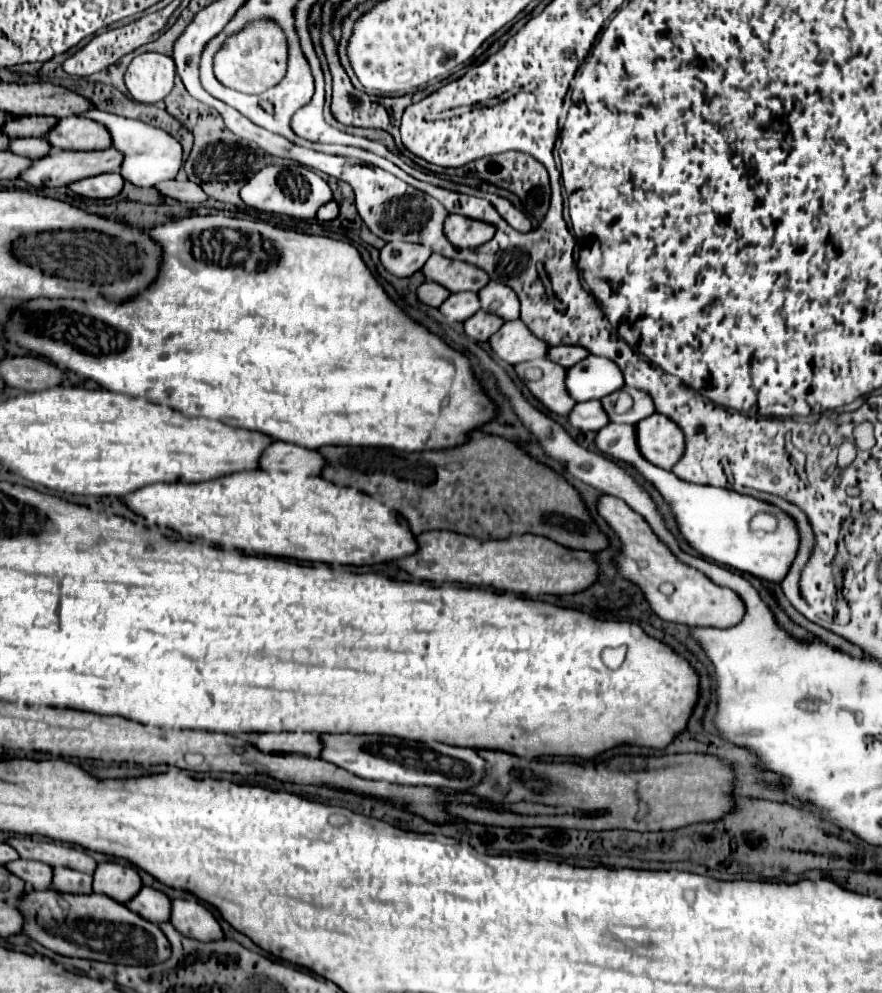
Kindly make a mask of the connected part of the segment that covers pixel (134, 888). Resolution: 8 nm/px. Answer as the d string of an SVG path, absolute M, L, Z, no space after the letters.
M102 861L94 871L94 891L114 897L114 901L126 903L138 893L140 887L142 887L140 875L128 865Z

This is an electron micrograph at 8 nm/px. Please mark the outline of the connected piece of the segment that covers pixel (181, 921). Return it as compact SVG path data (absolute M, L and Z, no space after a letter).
M172 899L170 923L186 937L198 941L214 941L224 937L216 917L202 905L190 899Z

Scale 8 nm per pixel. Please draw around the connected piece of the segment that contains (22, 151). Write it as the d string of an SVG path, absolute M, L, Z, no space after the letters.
M30 137L30 139L10 139L8 151L28 157L28 159L40 159L44 155L48 155L50 145L46 143L46 139L40 137Z

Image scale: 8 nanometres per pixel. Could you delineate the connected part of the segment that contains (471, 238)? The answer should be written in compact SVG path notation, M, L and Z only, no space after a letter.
M448 215L444 221L446 239L456 249L476 249L494 237L494 225L474 221L462 215Z

